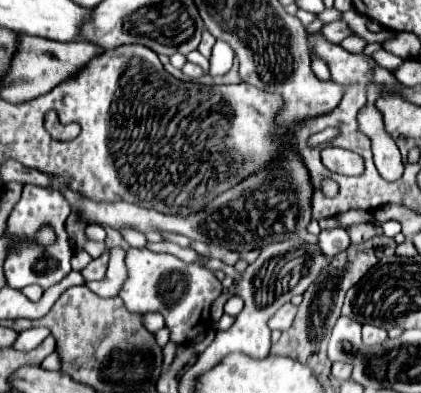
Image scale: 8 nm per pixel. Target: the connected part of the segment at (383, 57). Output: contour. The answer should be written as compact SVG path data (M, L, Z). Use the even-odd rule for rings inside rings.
M379 49L379 51L373 55L373 59L375 59L381 67L385 67L387 71L393 71L395 67L401 65L401 59L399 59L397 55L393 55L393 53L387 53L385 49Z

